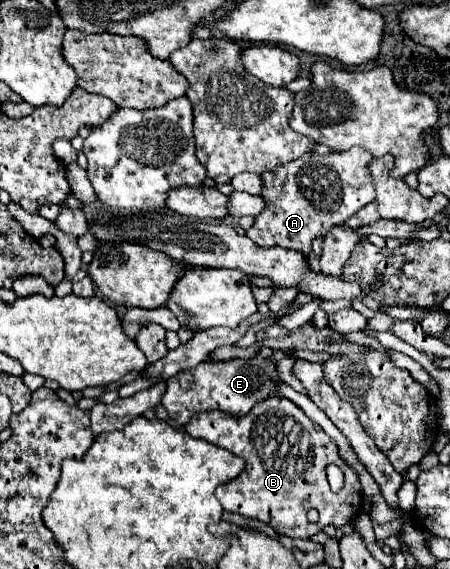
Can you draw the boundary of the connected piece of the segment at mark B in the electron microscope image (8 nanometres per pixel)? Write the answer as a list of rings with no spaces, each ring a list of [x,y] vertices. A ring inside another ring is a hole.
[[[278,395],[260,401],[254,405],[252,413],[246,413],[246,417],[230,417],[228,413],[218,411],[198,413],[198,417],[184,429],[190,437],[200,437],[212,445],[224,447],[246,461],[244,473],[216,489],[216,497],[226,511],[258,519],[270,525],[276,533],[294,539],[310,539],[326,525],[342,527],[360,513],[360,501],[364,497],[358,473],[342,461],[336,443],[322,431],[322,427],[308,419],[304,411],[286,397]],[[330,463],[338,465],[344,473],[344,489],[338,493],[332,493],[326,479],[326,467]],[[310,509],[318,509],[318,523],[306,519]]]

